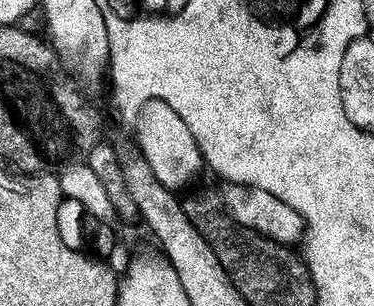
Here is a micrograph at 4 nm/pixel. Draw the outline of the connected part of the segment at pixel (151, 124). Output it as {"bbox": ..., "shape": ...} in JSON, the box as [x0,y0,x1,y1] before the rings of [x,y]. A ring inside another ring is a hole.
{"bbox":[132,99,204,192],"shape":[[[161,99],[144,102],[133,114],[132,119],[136,141],[140,147],[139,154],[150,165],[155,179],[164,188],[181,192],[204,167],[203,155],[189,126]]]}

